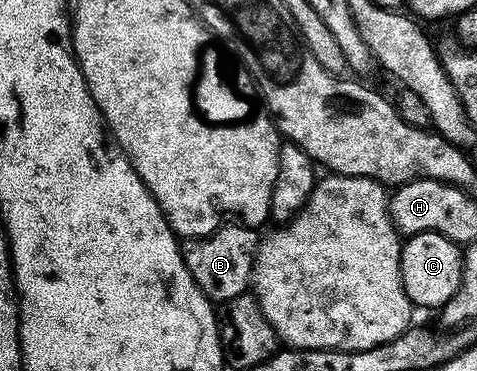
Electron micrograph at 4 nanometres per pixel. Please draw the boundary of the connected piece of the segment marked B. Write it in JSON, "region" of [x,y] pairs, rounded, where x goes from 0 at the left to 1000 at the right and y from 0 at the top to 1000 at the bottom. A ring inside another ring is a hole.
{"region":[[[470,604],[438,636],[396,642],[382,655],[388,722],[396,722],[405,755],[444,817],[465,819],[488,809],[488,798],[520,790],[547,650],[543,628],[541,617],[507,604]]]}

